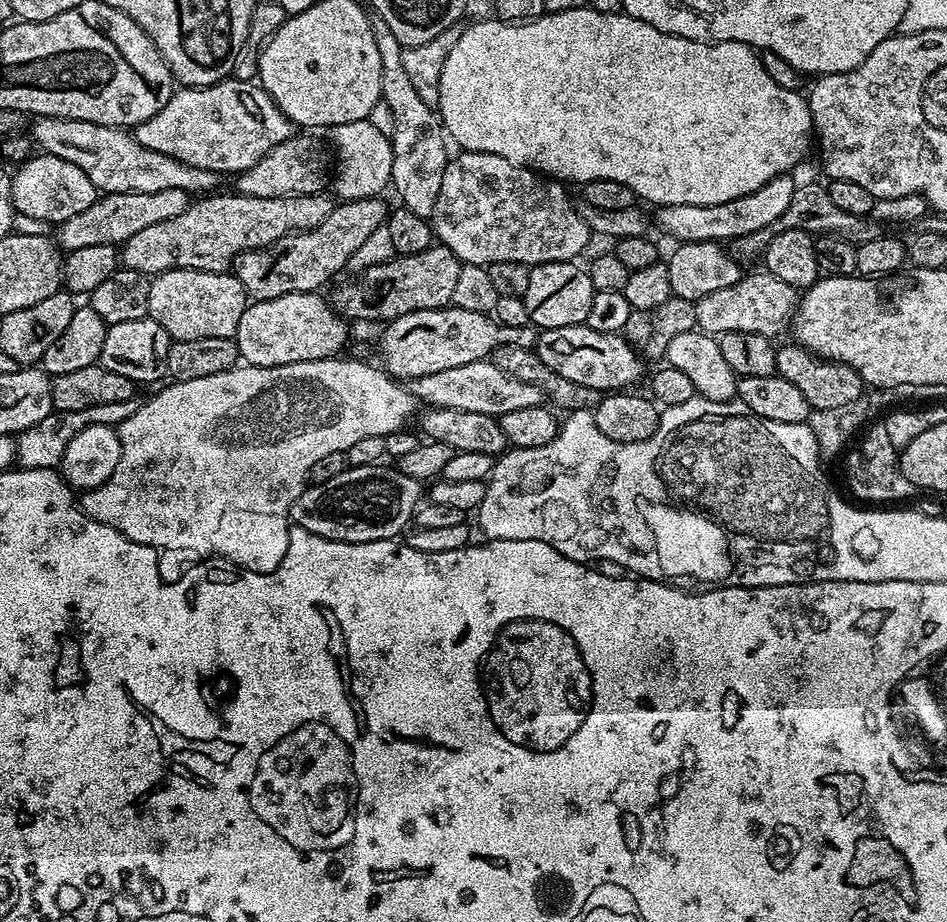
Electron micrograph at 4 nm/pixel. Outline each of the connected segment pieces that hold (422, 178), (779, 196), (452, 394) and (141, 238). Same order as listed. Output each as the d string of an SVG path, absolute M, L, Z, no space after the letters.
M375 14L369 15L368 21L370 30L374 30L374 42L378 45L378 54L382 58L380 95L383 104L390 106L394 114L394 130L390 137L393 150L390 184L393 189L396 187L396 192L400 195L399 203L403 207L428 218L434 210L434 202L438 200L438 190L442 188L442 174L450 159L444 126L437 109L426 106L426 102L418 98L406 70L402 70L404 48L398 42L398 38L394 38L390 26L386 26L386 22L382 22L382 18Z
M791 175L776 176L770 182L766 182L766 186L762 186L758 190L754 190L754 194L746 194L742 198L734 198L730 202L722 202L714 206L670 206L669 204L661 204L655 209L654 224L661 228L668 236L673 236L673 241L689 244L690 242L731 242L742 238L742 234L754 234L763 228L771 228L775 220L780 220L782 214L786 214L786 206L790 206L790 202L794 198L794 190L797 181L791 180Z
M488 360L470 362L466 366L454 366L451 370L438 370L438 374L426 374L426 378L407 381L408 393L416 397L421 405L433 408L453 408L454 410L474 410L478 414L500 417L510 414L510 410L522 410L525 406L538 406L542 394L538 386L522 382L506 370L498 370Z
M327 191L302 198L220 195L210 194L195 199L186 210L182 210L182 214L178 214L178 218L158 222L134 234L134 238L122 245L123 267L138 270L149 278L171 268L227 272L243 252L265 248L291 232L308 232L314 226L326 222L337 205L337 201Z

